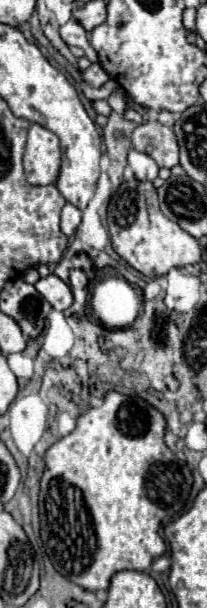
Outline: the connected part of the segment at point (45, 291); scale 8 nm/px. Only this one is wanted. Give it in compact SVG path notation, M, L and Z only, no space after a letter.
M49 274L47 278L39 278L39 282L35 284L35 290L55 308L55 310L65 310L71 306L73 302L73 294L69 290L69 286L57 278L55 274Z

